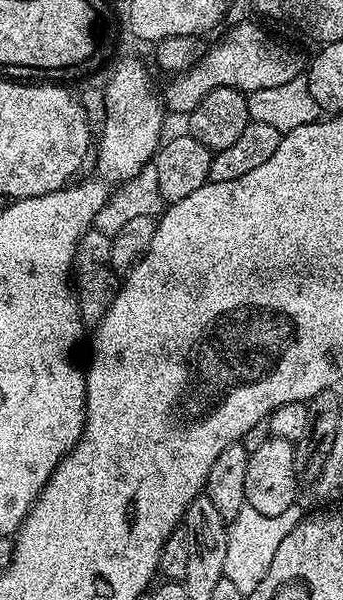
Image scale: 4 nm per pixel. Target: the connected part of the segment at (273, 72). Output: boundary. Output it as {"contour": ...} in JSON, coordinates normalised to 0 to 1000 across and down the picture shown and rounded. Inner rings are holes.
{"contour":[[[703,38],[679,45],[644,72],[633,72],[598,92],[598,100],[574,102],[542,118],[507,123],[504,132],[475,145],[475,170],[496,187],[548,188],[569,182],[603,155],[641,145],[679,145],[723,158],[755,148],[810,147],[860,127],[880,123],[883,105],[872,93],[848,88],[825,73],[805,72],[749,42]]]}

